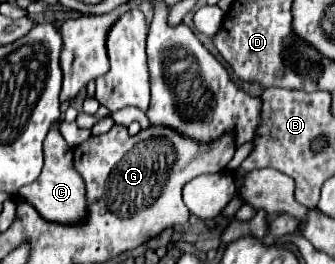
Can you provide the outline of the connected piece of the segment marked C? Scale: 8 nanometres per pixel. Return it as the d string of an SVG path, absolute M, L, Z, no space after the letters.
M53 127L47 133L45 143L43 143L43 151L45 151L45 165L43 165L41 175L37 177L35 183L25 185L19 195L25 201L29 201L45 221L59 223L59 225L81 225L87 219L85 213L89 213L87 211L87 197L85 197L85 181L75 171L73 151L57 127Z

